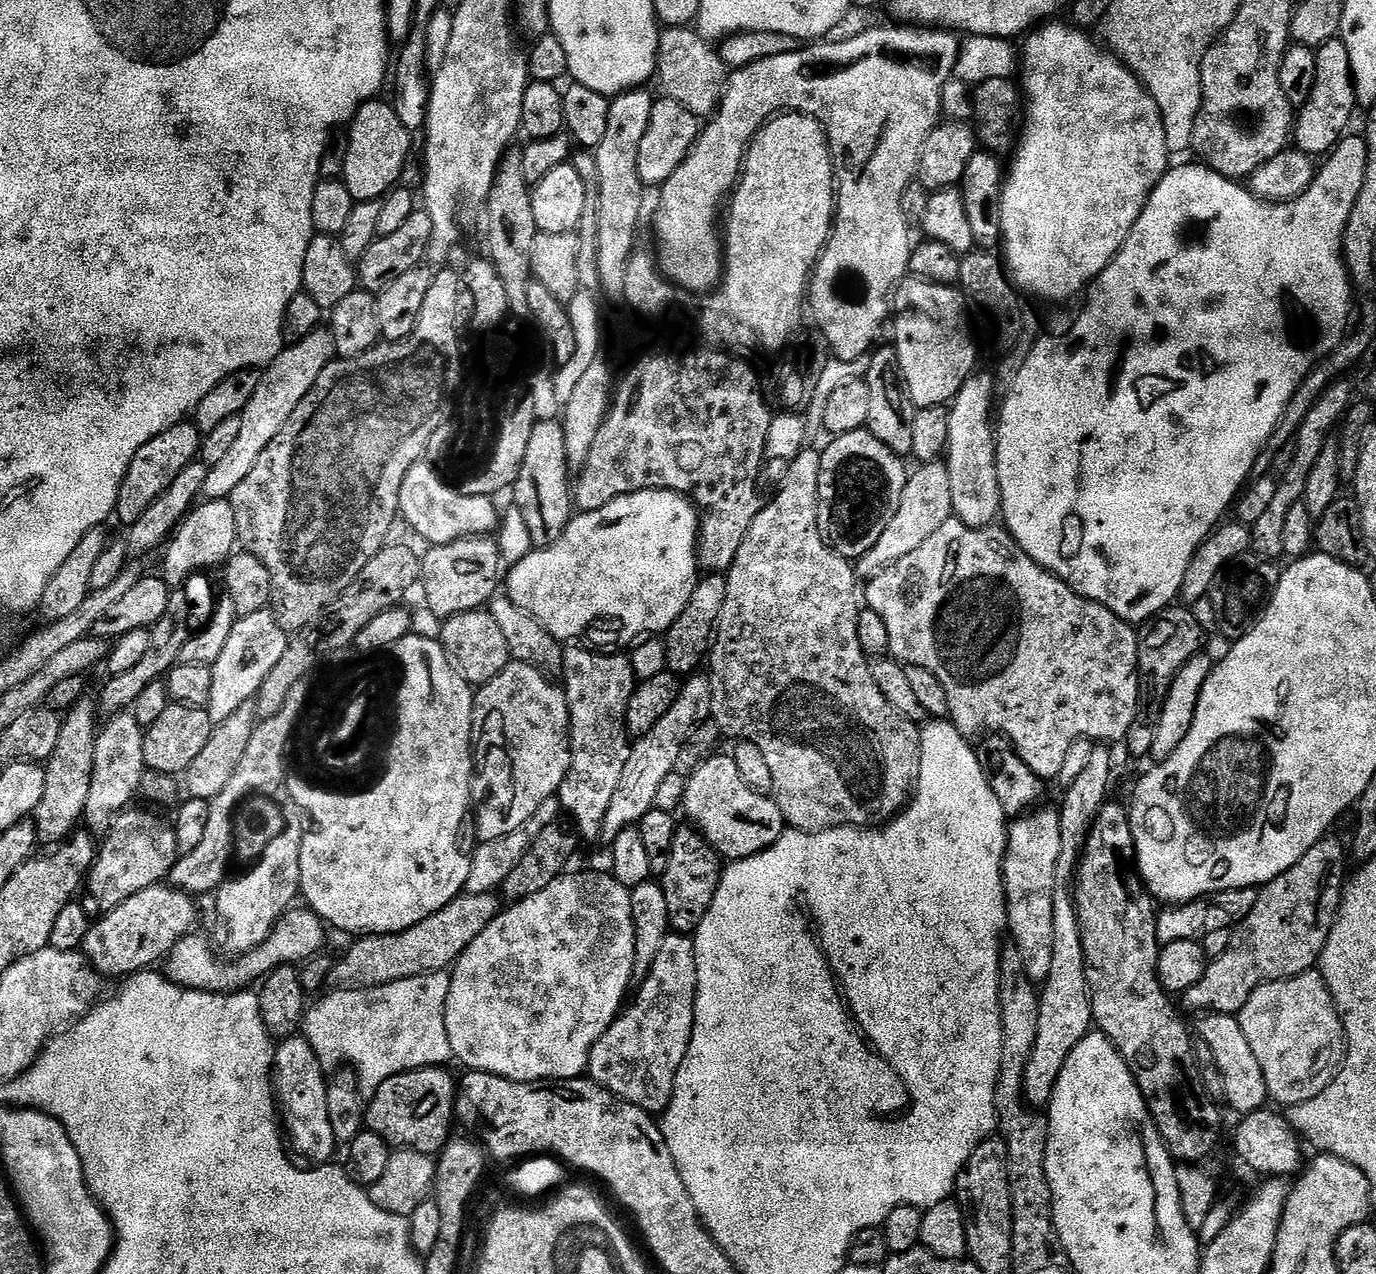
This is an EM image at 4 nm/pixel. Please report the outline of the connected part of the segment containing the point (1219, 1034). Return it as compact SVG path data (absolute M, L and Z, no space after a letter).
M1217 1012L1201 1015L1194 1024L1194 1032L1199 1040L1210 1046L1210 1051L1218 1062L1218 1070L1222 1074L1224 1100L1236 1111L1236 1114L1257 1112L1269 1103L1270 1097L1266 1086L1266 1074L1262 1074L1262 1066L1258 1066L1258 1058L1246 1039L1246 1030L1242 1030L1236 1016L1227 1016Z

